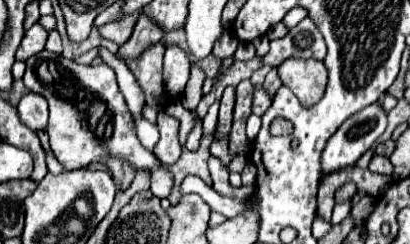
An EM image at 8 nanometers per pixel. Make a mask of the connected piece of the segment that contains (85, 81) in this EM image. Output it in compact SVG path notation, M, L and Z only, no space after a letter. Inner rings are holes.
M47 50L31 56L27 60L27 70L23 76L25 86L31 92L37 92L41 96L47 98L49 102L49 124L47 124L47 134L49 134L49 144L53 148L53 154L57 156L57 160L65 166L65 170L75 170L75 168L85 168L91 162L103 162L107 156L123 156L127 158L131 164L135 164L137 168L145 168L151 170L151 192L159 198L165 198L171 190L173 178L171 174L161 166L161 162L153 156L153 152L147 152L143 148L143 144L139 142L137 134L135 134L135 126L133 126L133 118L125 106L125 100L117 88L117 78L115 72L109 64L77 64L75 60L65 60L63 56L57 54L49 54ZM55 60L57 64L61 64L65 68L65 74L69 74L69 96L61 94L59 90L49 90L43 88L37 68L41 62L51 62ZM93 96L99 96L99 116L87 116L83 112L83 102L91 100Z

